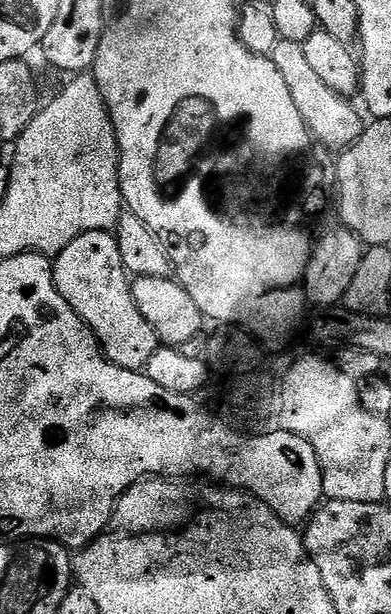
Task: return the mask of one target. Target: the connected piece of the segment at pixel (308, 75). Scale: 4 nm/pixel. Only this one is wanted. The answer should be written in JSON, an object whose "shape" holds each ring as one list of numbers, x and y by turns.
{"shape":[[279,39,268,56,276,71,280,71,280,76,284,78,288,92,292,94,292,103,296,103,296,111,300,111,300,119,304,119,311,138,317,144,319,141,326,149,345,151,352,143,356,143,356,139,360,139,364,120,362,121,363,114,359,106,357,104,354,106,352,103,354,101,349,96,334,91,315,74,304,55,303,45]]}

